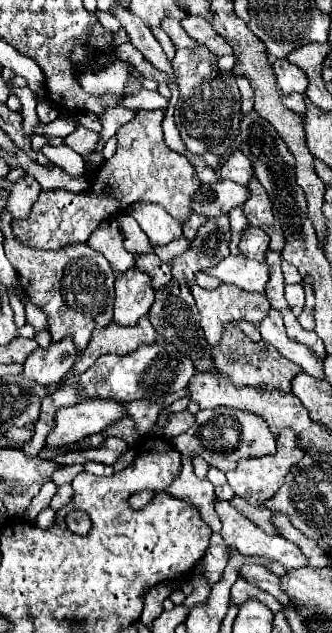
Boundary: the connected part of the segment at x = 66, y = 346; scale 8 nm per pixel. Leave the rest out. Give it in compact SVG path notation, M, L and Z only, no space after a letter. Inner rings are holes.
M67 335L57 343L51 341L49 349L35 349L25 361L23 375L35 377L35 381L39 381L41 385L55 385L69 373L75 357L77 349L73 345L73 339Z

